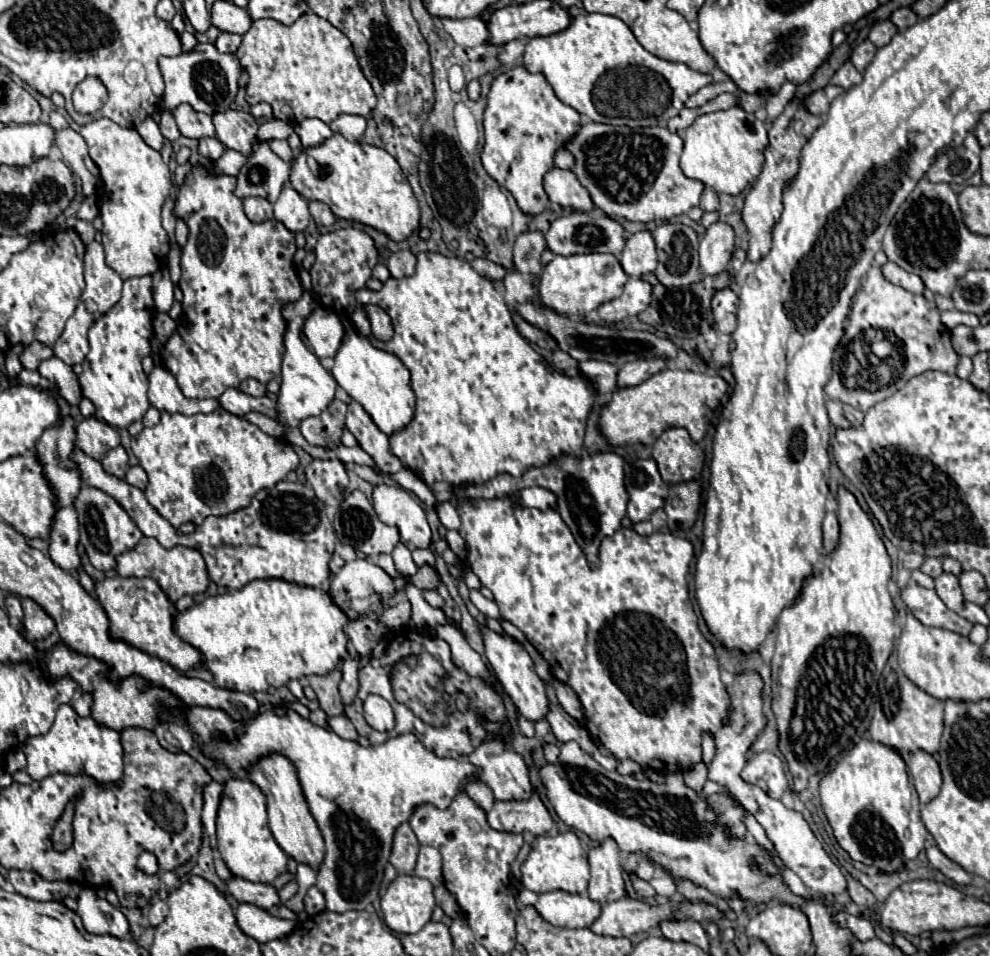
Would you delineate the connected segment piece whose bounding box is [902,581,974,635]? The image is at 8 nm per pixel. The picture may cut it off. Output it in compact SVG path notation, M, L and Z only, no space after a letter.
M910 581L902 589L902 601L910 609L910 613L924 625L950 629L960 635L970 635L970 631L974 627L974 623L966 621L964 617L960 617L958 613L948 609L934 589L920 587L914 581Z

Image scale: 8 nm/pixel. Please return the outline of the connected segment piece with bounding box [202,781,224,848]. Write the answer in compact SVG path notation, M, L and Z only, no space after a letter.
M212 781L210 785L204 787L204 811L202 811L202 821L206 835L210 839L212 848L217 846L216 840L216 817L218 817L218 807L220 807L220 797L222 797L224 785Z

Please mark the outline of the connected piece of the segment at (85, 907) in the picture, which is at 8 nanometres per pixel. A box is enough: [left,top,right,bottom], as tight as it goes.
[78,887,128,937]

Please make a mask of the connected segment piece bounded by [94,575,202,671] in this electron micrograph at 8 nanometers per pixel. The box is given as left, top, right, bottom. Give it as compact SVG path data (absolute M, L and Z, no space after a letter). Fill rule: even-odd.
M106 577L102 581L94 581L94 593L100 605L104 607L110 619L110 637L118 641L126 641L128 645L154 655L178 671L188 671L202 663L202 655L192 645L184 643L176 631L172 621L172 603L160 585L150 577Z

